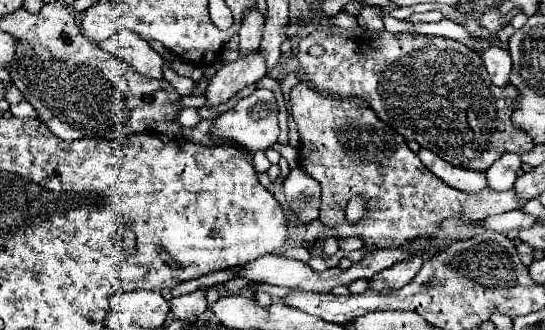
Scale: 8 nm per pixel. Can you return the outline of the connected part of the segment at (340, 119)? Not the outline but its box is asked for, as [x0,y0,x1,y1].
[290,82,522,248]

